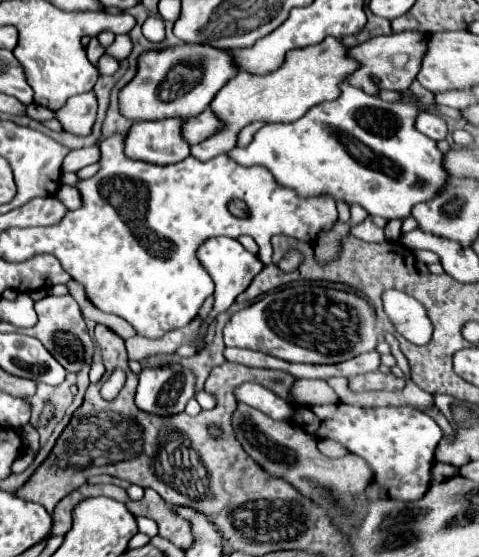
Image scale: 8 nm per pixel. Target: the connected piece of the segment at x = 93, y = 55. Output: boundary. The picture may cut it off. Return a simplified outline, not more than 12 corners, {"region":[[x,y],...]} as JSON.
{"region":[[96,37],[88,43],[88,59],[96,65],[104,47]]}

